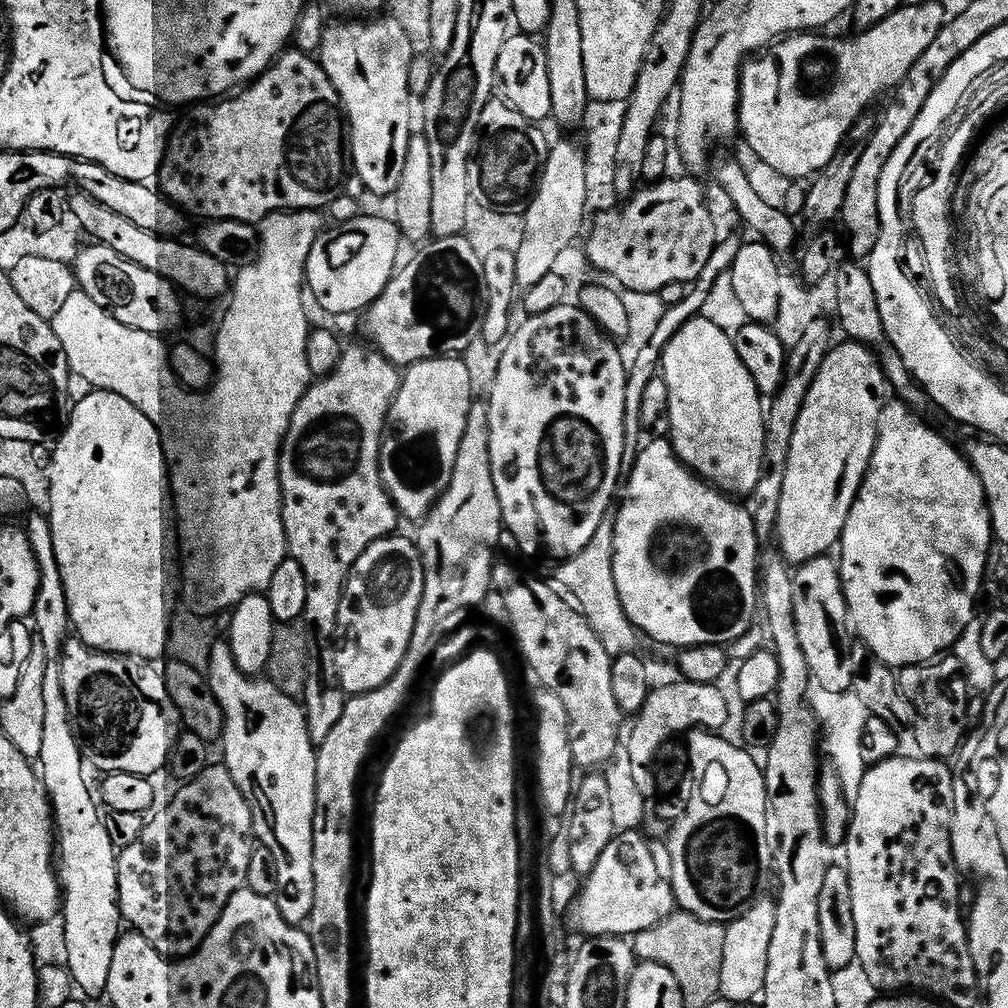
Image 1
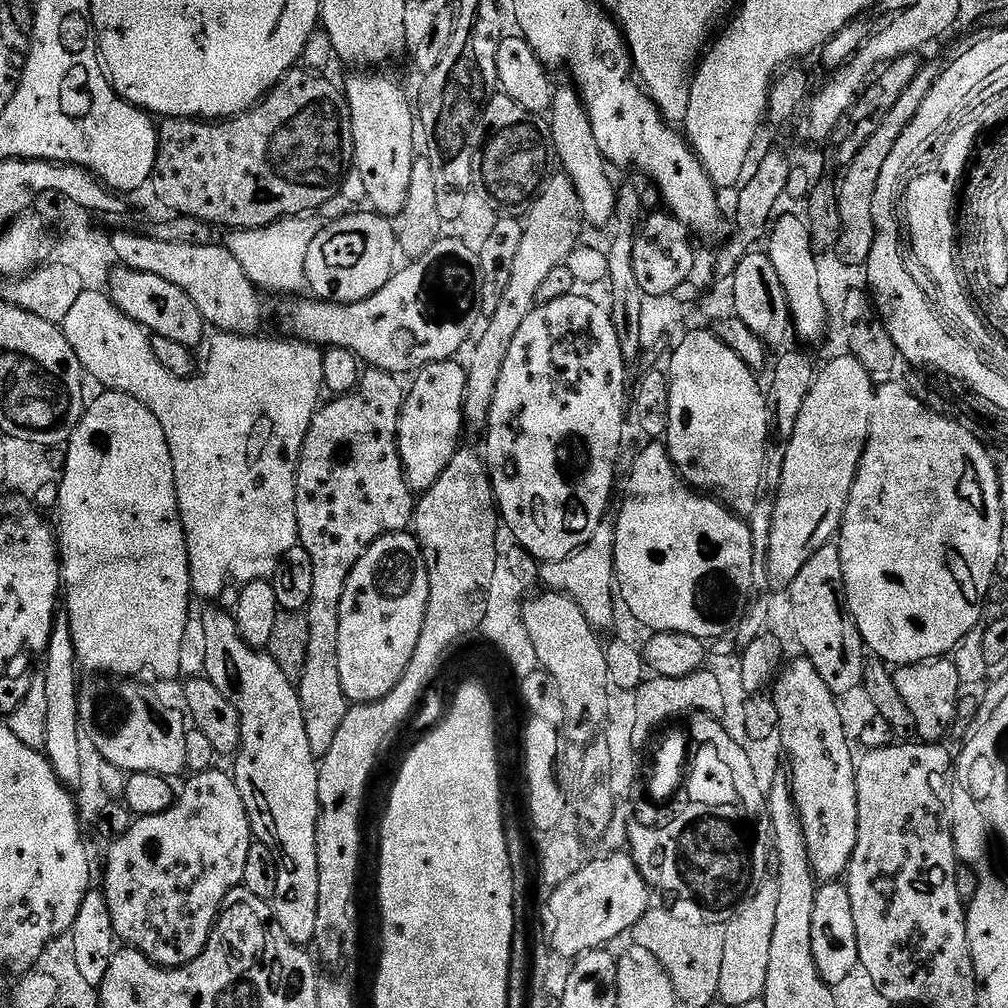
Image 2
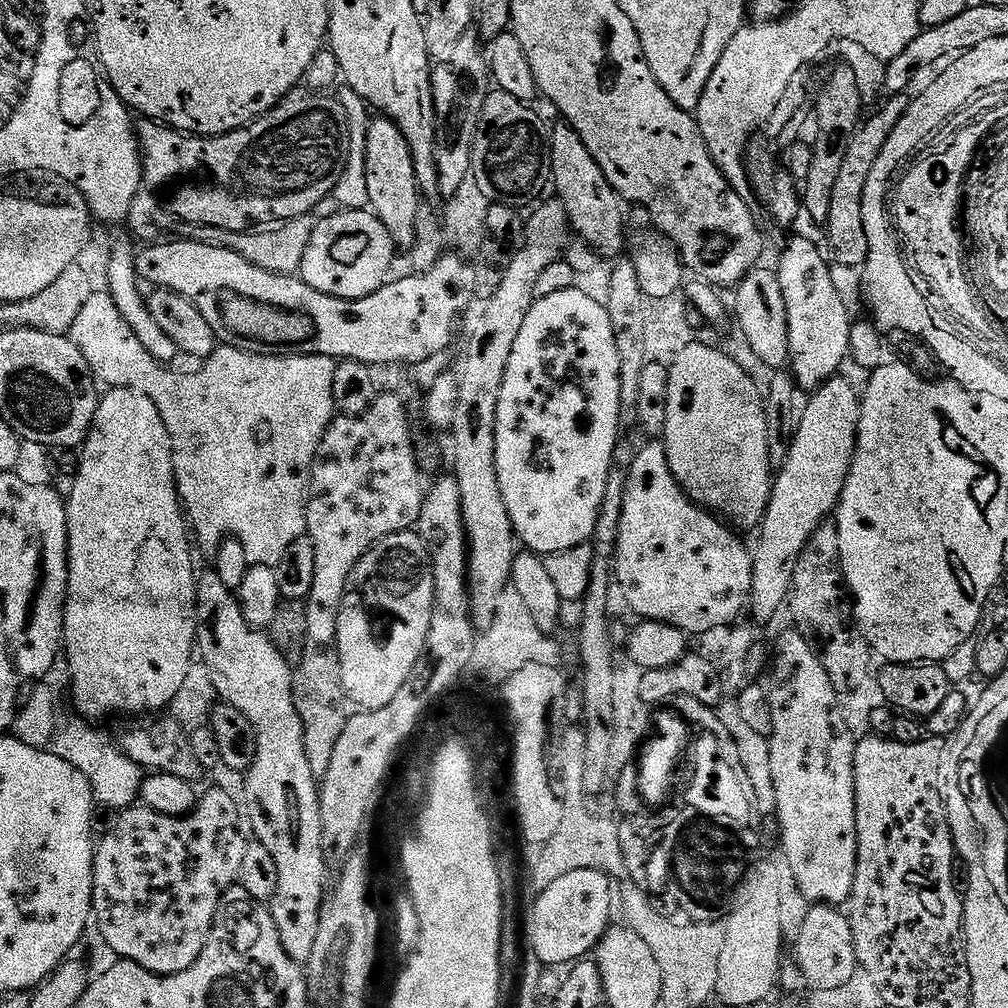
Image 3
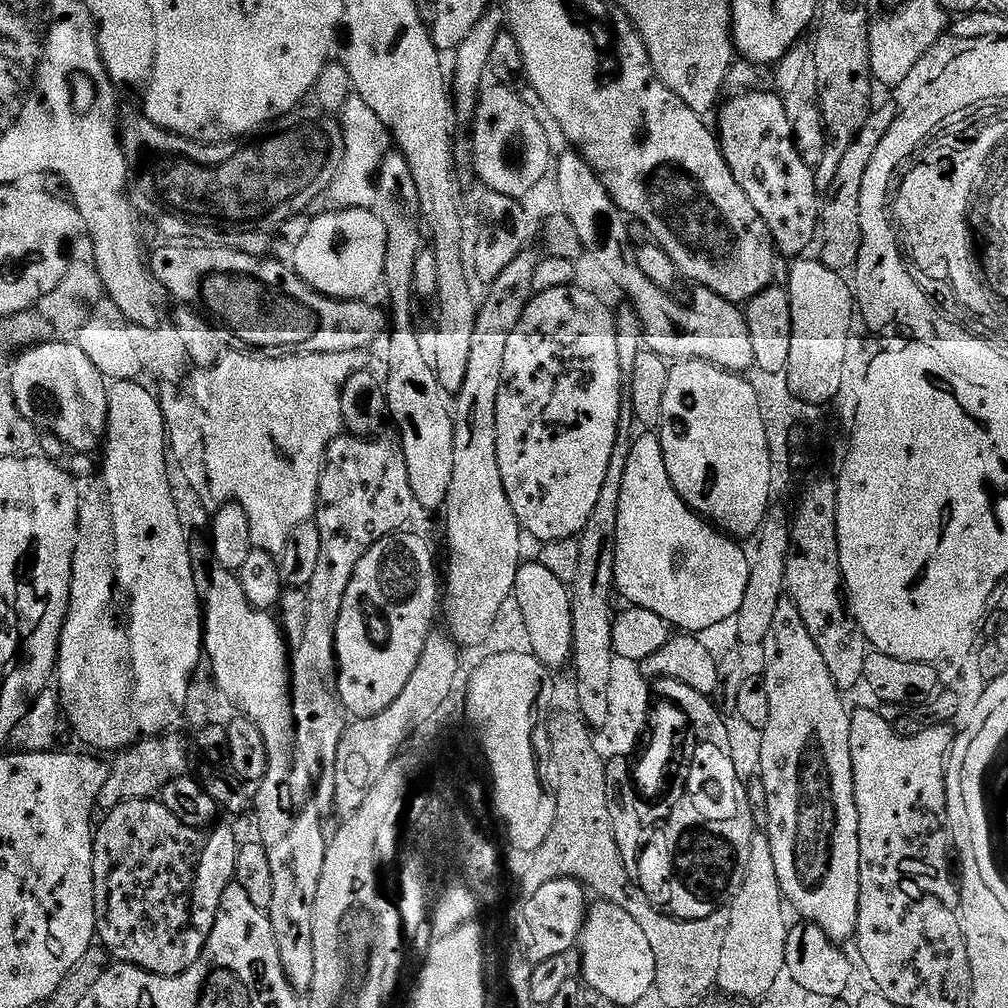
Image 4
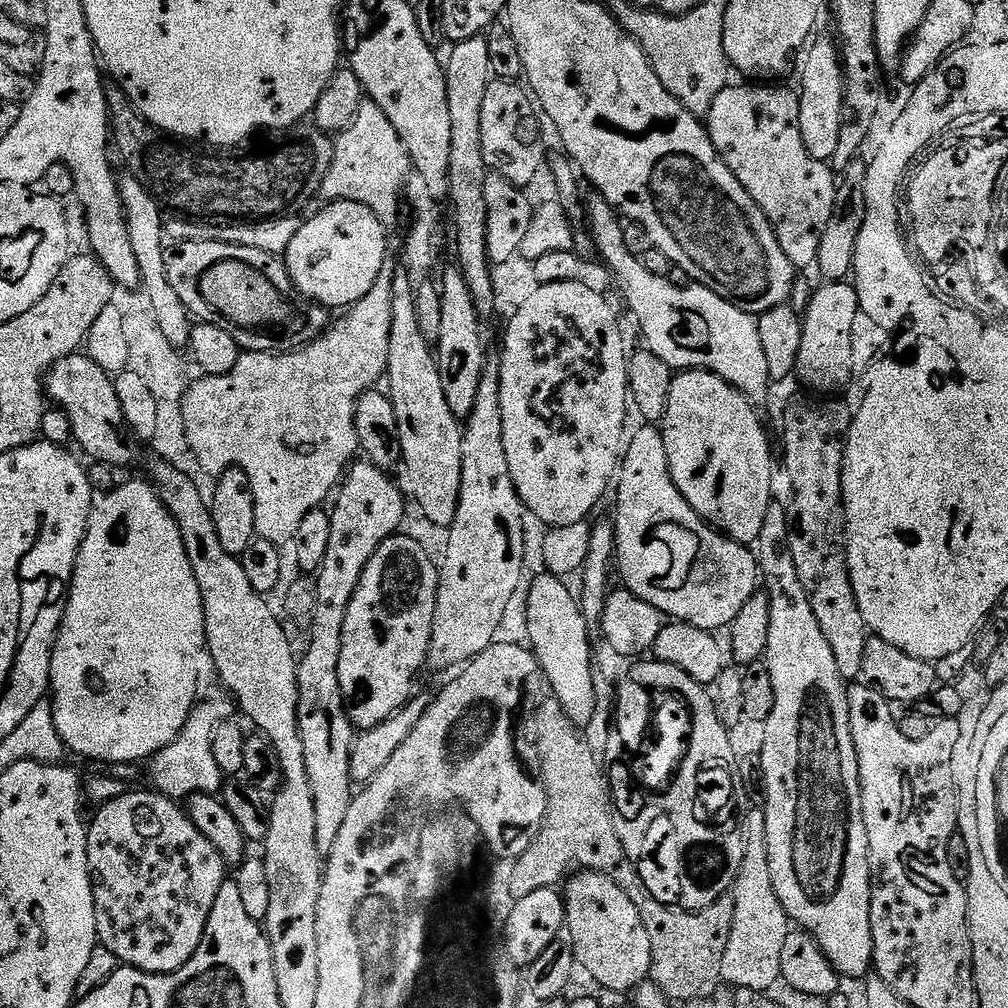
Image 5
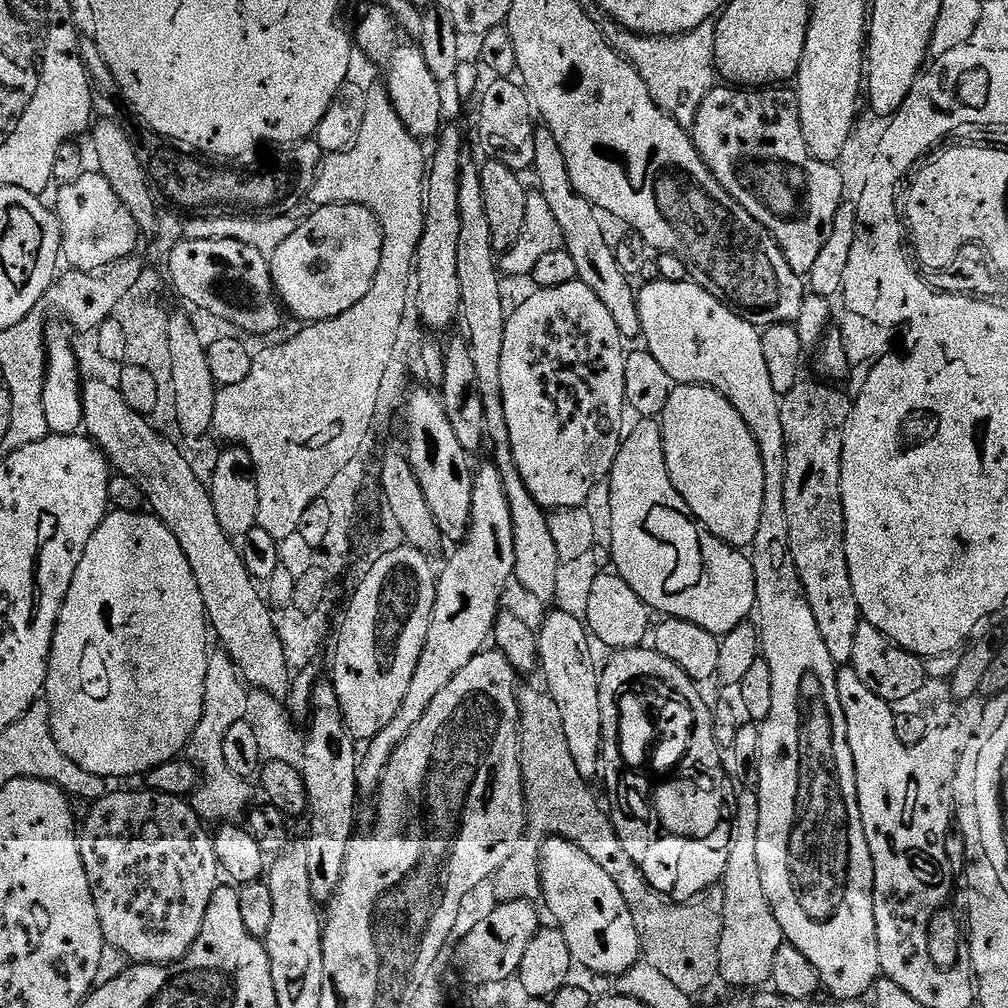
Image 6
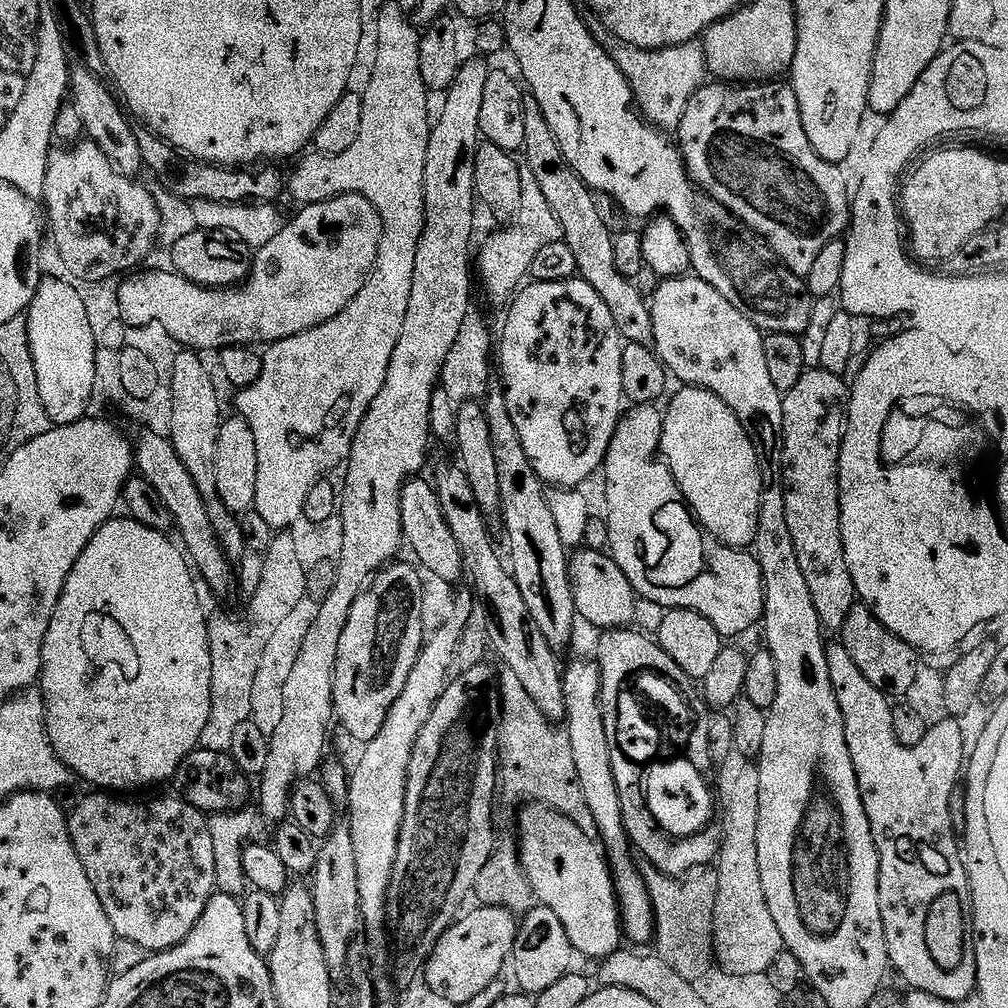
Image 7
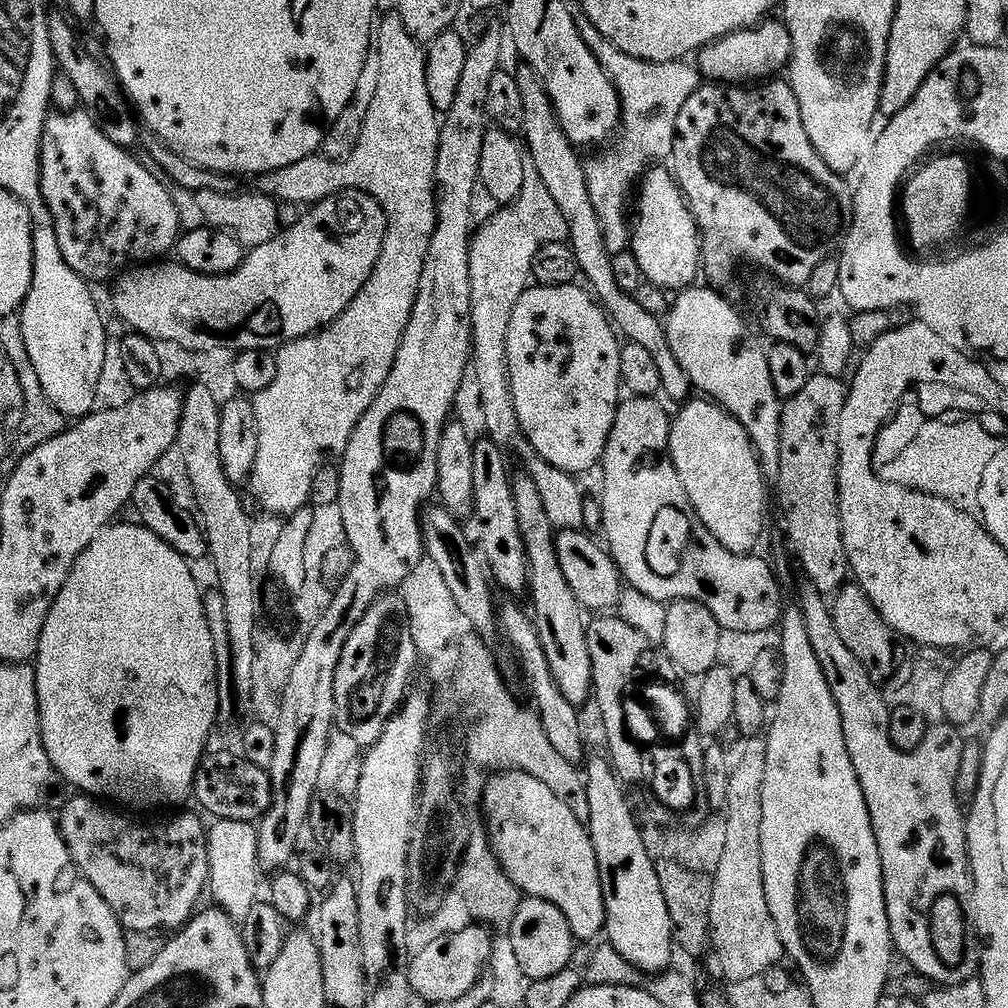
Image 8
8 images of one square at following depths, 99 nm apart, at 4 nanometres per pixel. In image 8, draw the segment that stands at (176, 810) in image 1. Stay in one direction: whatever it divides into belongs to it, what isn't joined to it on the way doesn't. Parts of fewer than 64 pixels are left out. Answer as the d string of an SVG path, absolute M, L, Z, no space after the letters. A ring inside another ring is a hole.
M83 794L73 795L68 804L59 809L60 833L70 850L76 869L83 874L86 882L90 882L90 886L94 886L94 890L98 890L98 894L102 894L102 898L106 898L106 906L114 910L125 933L175 933L196 915L201 907L200 899L205 899L210 874L209 829L198 817L183 812L169 815L172 817L168 824L140 825L135 824L130 817L123 816L128 815L123 811L113 810Z

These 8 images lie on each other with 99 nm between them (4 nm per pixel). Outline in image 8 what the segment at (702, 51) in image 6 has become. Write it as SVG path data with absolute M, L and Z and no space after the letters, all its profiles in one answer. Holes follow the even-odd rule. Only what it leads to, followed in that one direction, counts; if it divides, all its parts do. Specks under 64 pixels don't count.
M579 10L573 11L574 26L578 26L578 34L590 46L590 50L598 58L599 64L616 88L619 94L621 107L621 127L616 155L600 156L585 163L587 190L590 191L591 201L594 204L595 212L598 214L602 226L604 242L607 250L612 255L625 252L631 245L631 227L626 226L626 200L628 194L638 179L641 179L645 172L654 165L667 161L673 152L673 142L676 137L678 114L682 114L682 106L686 106L686 98L694 94L697 88L701 87L702 77L695 67L692 68L688 62L673 62L671 64L651 64L649 60L639 60L632 55L618 50L614 42L610 42L602 33L596 29L594 22L586 18L586 14Z

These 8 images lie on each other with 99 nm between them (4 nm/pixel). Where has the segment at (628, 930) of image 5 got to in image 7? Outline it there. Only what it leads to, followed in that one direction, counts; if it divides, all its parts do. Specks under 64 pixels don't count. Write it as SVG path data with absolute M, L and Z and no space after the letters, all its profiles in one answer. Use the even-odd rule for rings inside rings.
M528 806L520 816L520 865L532 887L533 897L543 907L558 914L558 922L566 926L566 934L572 943L573 953L587 957L589 961L605 960L621 951L622 929L620 927L620 905L616 903L616 888L612 885L612 870L601 845L593 837L578 830L570 818L558 814L553 808Z

